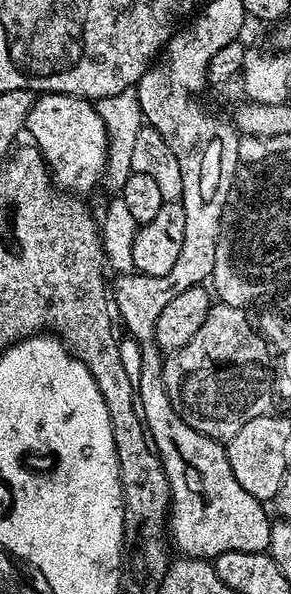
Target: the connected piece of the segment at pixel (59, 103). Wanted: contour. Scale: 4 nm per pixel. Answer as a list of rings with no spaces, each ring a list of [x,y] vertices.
[[[38,94],[26,117],[25,133],[31,134],[33,145],[38,147],[39,154],[46,160],[50,173],[58,186],[63,182],[78,182],[78,174],[82,174],[82,182],[90,181],[90,170],[103,173],[107,157],[107,132],[104,125],[98,125],[101,116],[96,114],[70,114],[70,94]]]

